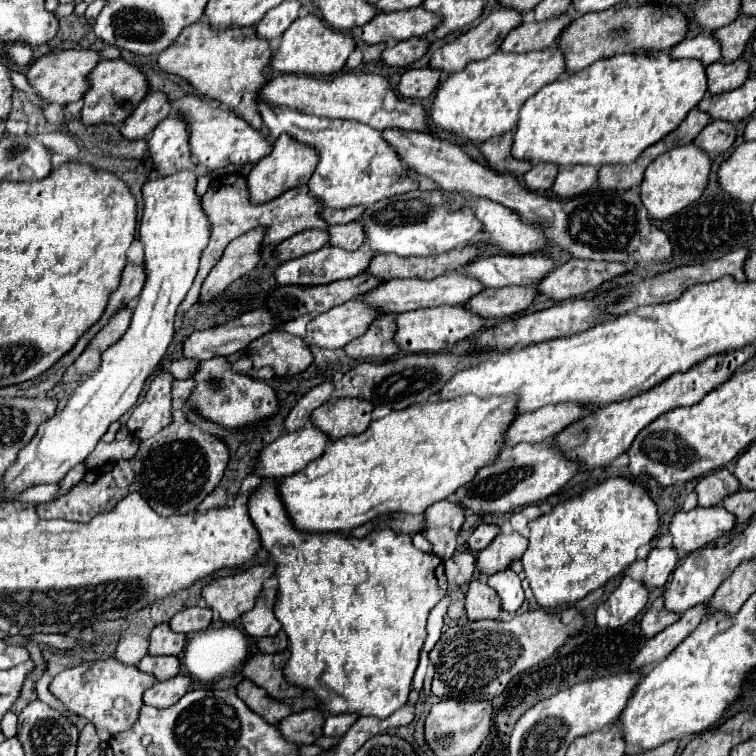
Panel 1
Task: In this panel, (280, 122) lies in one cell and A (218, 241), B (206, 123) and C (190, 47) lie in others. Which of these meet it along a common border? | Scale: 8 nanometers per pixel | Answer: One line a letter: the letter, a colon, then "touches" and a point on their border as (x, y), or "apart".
A: touches (312, 195)
B: touches (267, 135)
C: touches (260, 113)

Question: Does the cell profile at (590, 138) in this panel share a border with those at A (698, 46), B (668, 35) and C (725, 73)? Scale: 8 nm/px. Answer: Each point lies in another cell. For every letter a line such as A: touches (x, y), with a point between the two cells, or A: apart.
A: touches (685, 58)
B: touches (614, 56)
C: touches (706, 79)

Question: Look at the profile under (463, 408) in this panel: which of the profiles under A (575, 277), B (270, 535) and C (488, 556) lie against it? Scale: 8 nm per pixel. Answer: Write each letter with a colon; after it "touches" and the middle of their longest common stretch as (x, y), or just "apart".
A: apart
B: touches (292, 522)
C: apart

